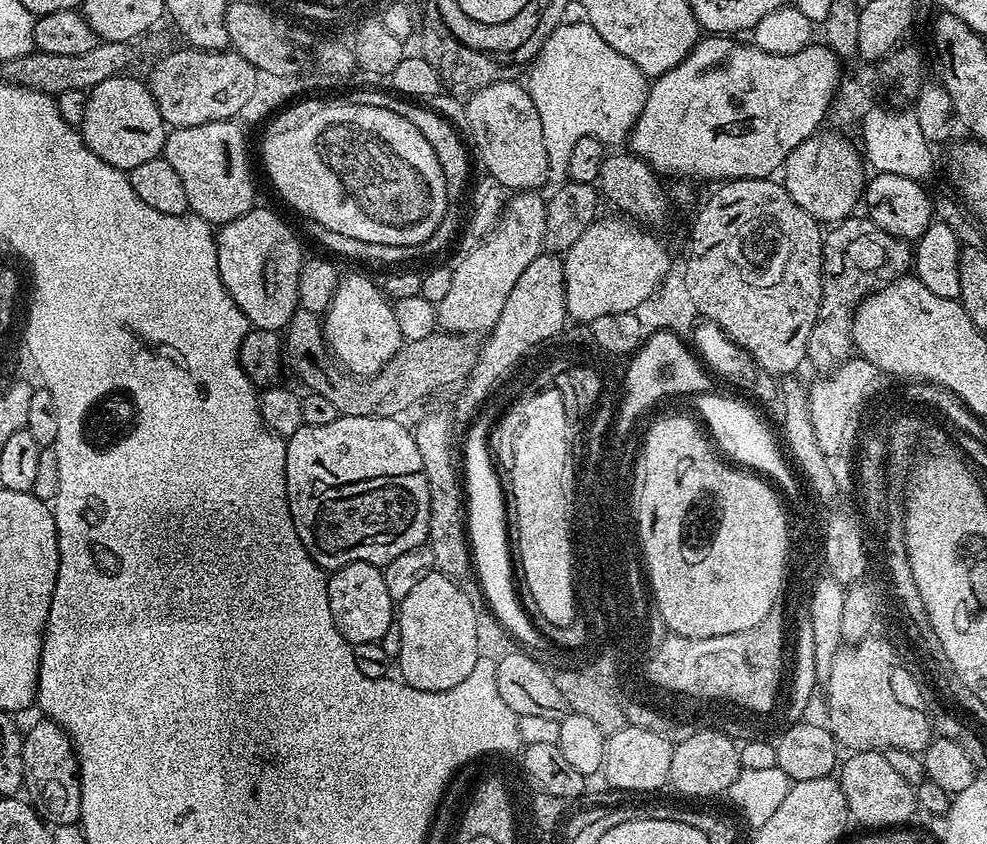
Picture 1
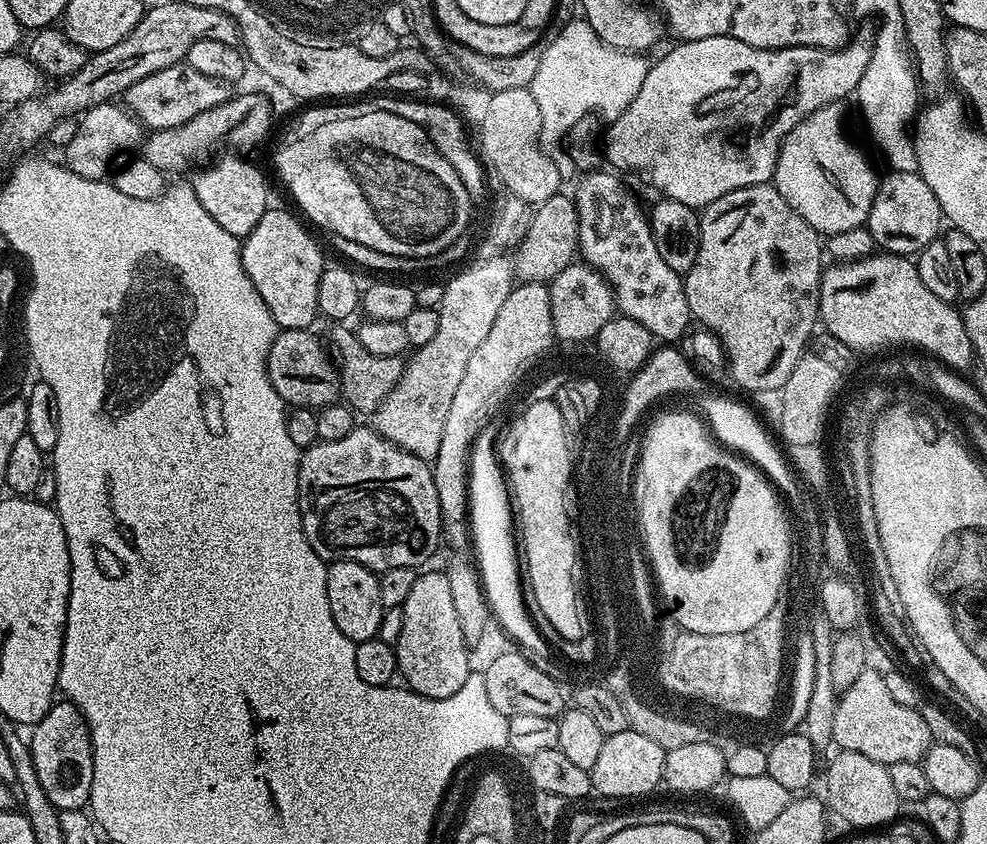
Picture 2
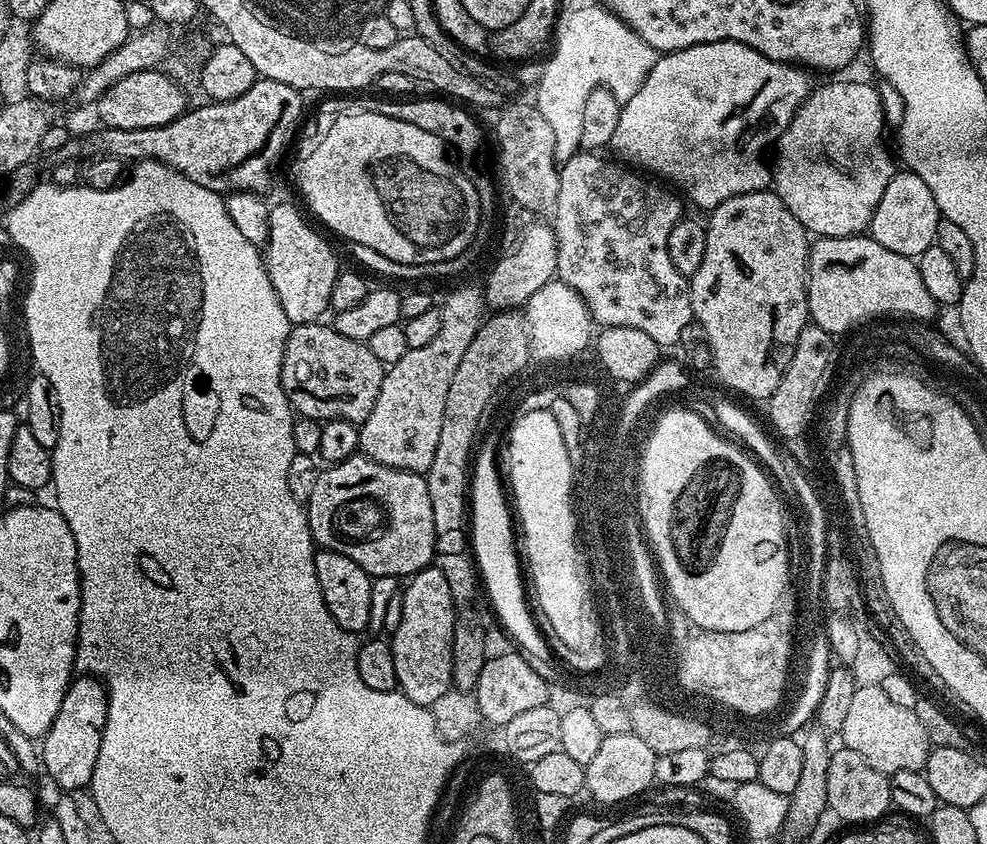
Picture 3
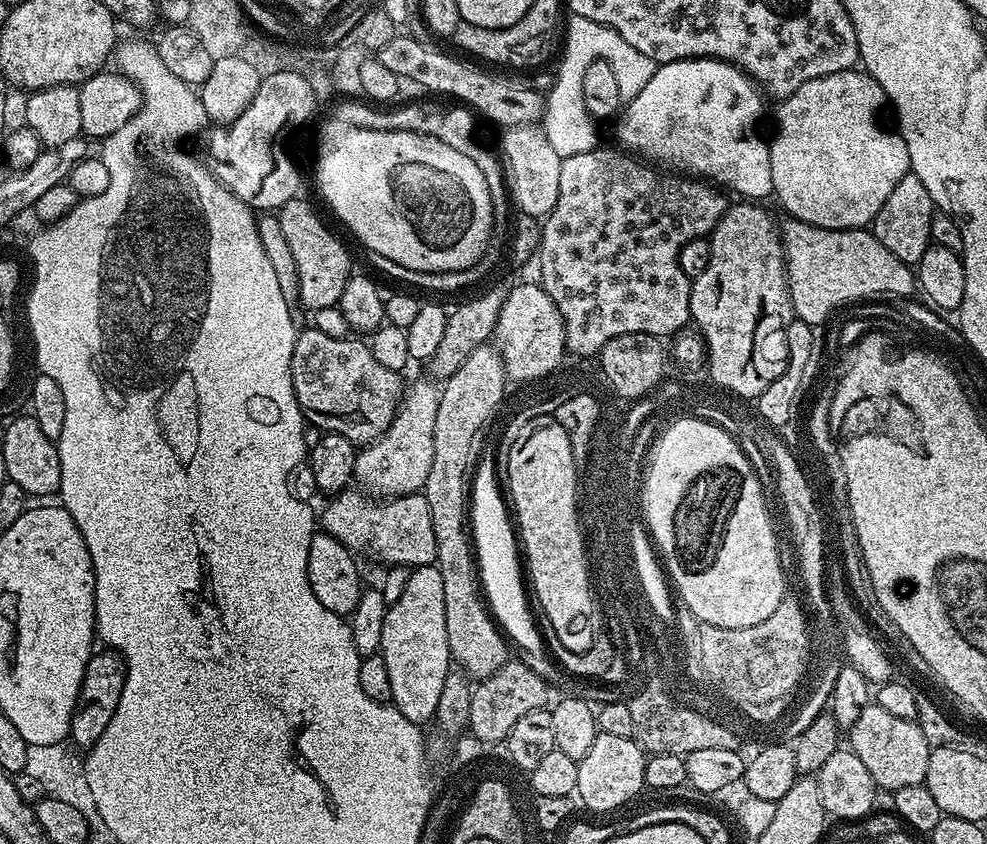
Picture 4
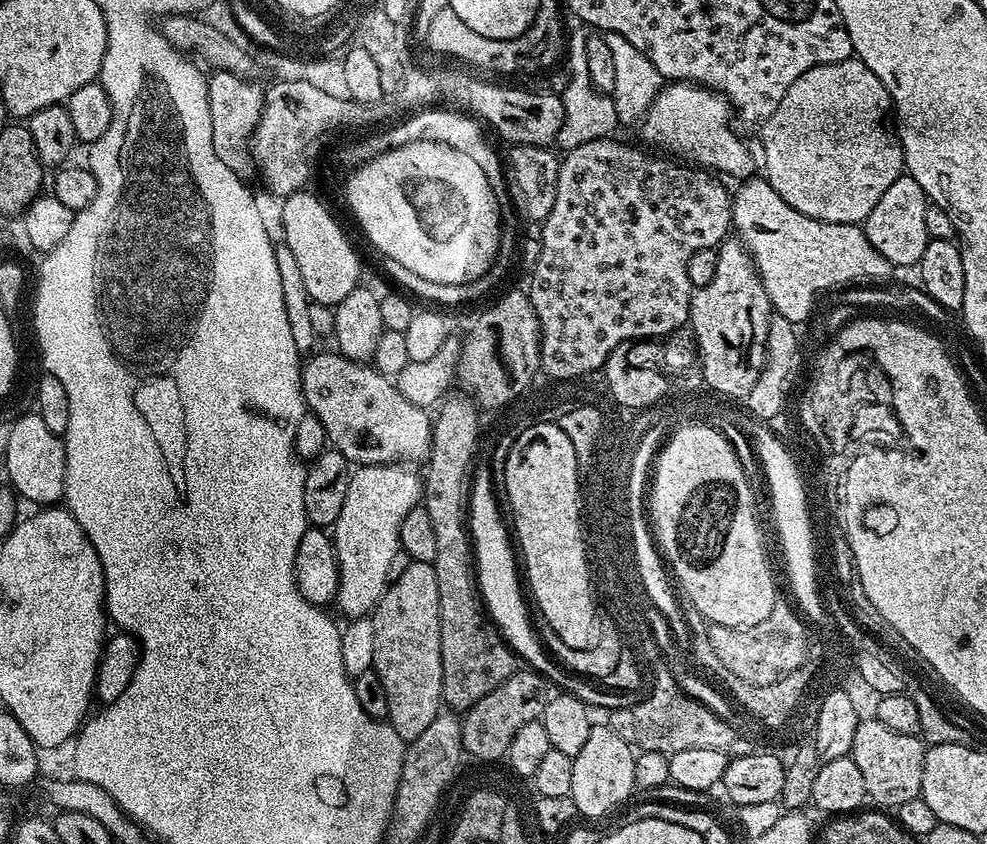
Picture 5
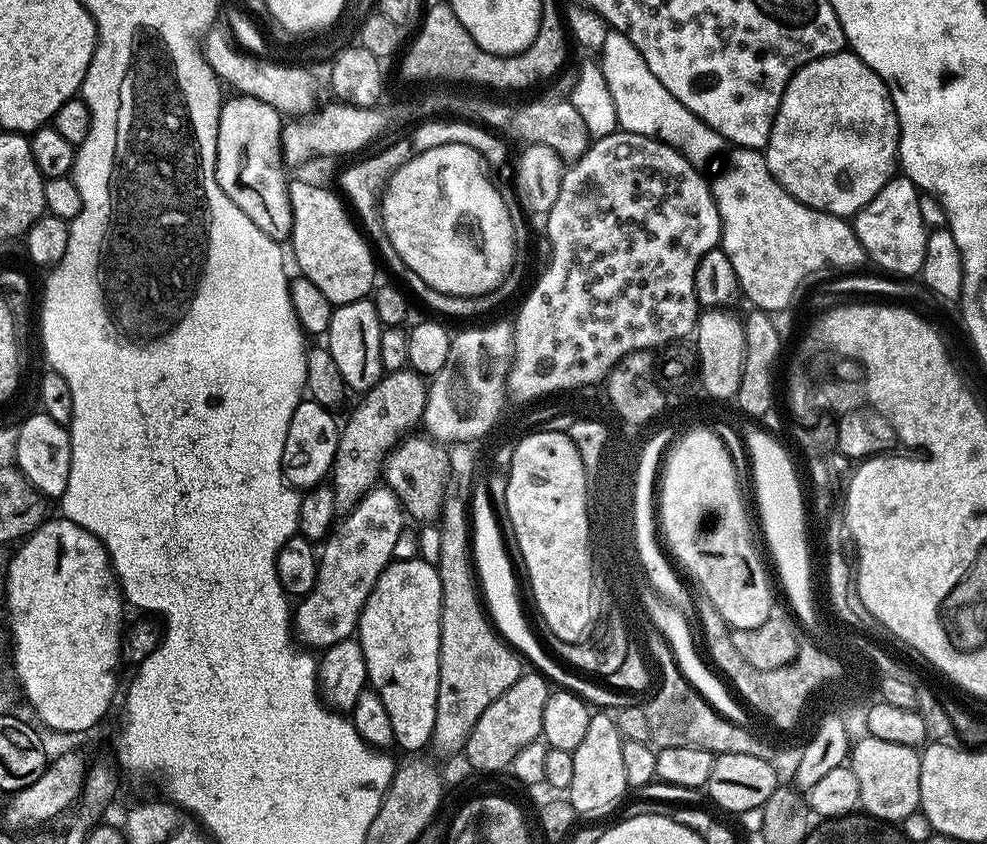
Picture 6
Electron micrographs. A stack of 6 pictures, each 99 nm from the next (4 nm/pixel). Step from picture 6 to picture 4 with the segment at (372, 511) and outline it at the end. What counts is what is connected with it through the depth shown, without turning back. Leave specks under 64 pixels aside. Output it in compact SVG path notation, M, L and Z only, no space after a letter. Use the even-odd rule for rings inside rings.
M416 380L405 387L396 417L388 429L371 444L365 444L357 451L355 479L361 480L369 493L377 492L372 494L391 498L408 496L423 489L430 474L430 462L434 462L434 418L438 418L439 401L440 388L428 380Z

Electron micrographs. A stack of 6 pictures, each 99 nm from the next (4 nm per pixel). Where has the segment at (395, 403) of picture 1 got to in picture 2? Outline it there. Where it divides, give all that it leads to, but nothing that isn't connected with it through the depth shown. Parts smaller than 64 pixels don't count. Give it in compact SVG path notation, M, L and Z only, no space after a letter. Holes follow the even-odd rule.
M340 322L333 323L331 327L328 340L326 336L326 347L332 357L332 363L336 365L343 403L357 414L375 413L402 374L406 363L405 357L375 356L373 352L368 352L360 345L360 337L353 329L351 332L348 326Z

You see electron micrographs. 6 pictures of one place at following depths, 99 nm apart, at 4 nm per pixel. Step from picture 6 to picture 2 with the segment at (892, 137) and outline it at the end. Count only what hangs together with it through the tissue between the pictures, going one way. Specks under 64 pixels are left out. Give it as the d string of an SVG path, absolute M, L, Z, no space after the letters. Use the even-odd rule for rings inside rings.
M840 102L827 104L813 116L807 116L784 139L771 179L778 194L790 202L790 210L806 218L813 230L824 238L867 225L878 183L878 172L872 169L867 154L848 133L844 107Z

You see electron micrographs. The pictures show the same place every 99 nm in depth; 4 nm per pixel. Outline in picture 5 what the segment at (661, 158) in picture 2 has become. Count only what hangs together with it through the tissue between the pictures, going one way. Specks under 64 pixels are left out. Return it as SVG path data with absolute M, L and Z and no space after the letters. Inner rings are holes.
M668 82L654 98L648 112L639 121L638 128L644 135L645 145L657 144L661 148L657 149L669 157L691 162L725 177L748 178L753 175L752 156L740 141L739 134L731 128L732 120L734 109L720 93L711 88L701 88L698 84Z

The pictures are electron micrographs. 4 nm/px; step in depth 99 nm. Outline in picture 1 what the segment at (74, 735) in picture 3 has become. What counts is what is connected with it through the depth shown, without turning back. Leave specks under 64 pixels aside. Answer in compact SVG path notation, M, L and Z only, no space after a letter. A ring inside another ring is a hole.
M40 718L32 729L23 733L24 745L22 746L22 762L24 763L24 788L28 792L30 801L40 819L49 826L66 826L67 824L80 823L82 810L82 790L80 789L80 763L76 761L76 749L68 735L60 729L59 724L53 720Z

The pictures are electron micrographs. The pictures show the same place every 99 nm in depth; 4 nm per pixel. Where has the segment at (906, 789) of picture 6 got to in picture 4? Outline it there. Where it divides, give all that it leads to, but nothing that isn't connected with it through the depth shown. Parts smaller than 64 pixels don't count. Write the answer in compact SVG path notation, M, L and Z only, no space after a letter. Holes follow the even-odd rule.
M869 702L858 714L850 731L847 733L850 751L870 770L870 778L874 778L877 789L888 788L889 793L897 792L902 786L923 784L926 778L926 766L930 766L932 745L926 742L926 734L922 734L920 725L915 720L898 718L882 710L875 702Z

